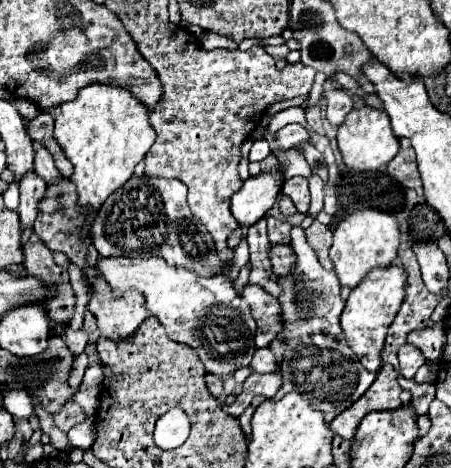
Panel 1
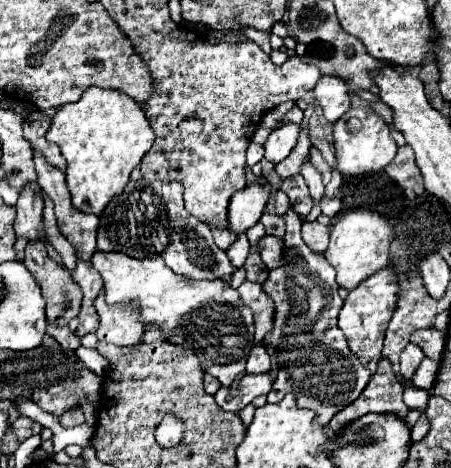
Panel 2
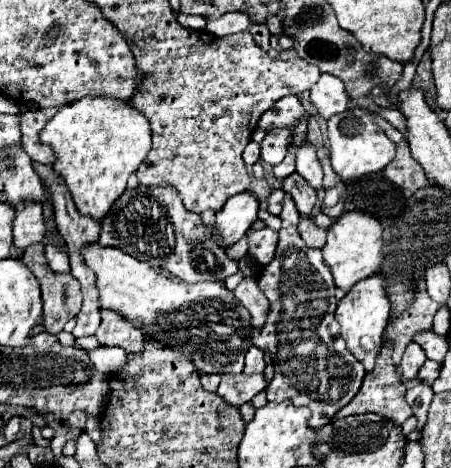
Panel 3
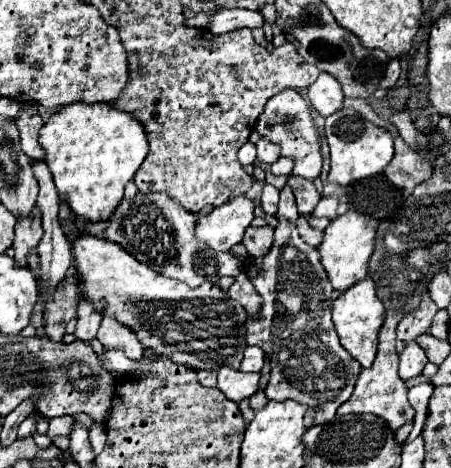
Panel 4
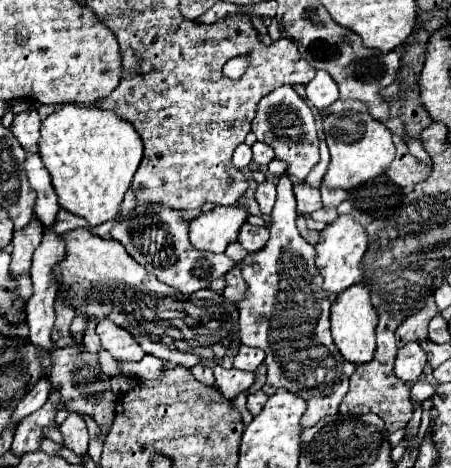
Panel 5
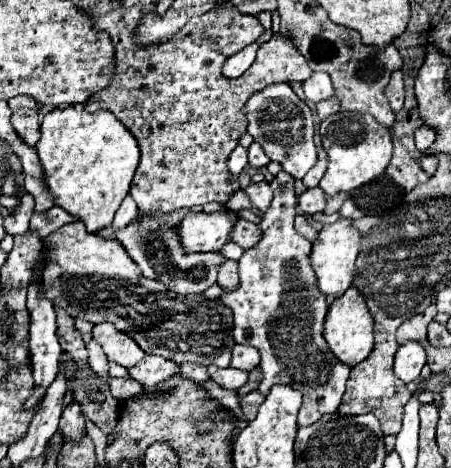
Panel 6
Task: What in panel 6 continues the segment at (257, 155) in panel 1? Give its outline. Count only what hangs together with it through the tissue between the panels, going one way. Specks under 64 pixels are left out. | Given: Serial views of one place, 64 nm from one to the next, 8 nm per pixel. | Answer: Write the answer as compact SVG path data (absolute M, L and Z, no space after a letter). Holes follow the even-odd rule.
M236 146L234 150L232 150L232 154L228 156L228 160L226 160L226 166L228 166L228 172L232 172L232 174L240 174L242 172L242 168L248 164L248 150L246 148L242 148L242 146Z

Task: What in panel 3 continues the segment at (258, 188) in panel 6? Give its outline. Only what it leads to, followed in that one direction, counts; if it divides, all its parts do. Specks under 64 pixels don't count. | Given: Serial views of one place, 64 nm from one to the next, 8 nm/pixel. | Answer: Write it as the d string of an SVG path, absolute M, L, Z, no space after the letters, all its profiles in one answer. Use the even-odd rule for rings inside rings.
M272 190L270 196L268 196L268 212L270 214L280 214L280 208L282 208L282 198L284 198L284 192L282 190Z

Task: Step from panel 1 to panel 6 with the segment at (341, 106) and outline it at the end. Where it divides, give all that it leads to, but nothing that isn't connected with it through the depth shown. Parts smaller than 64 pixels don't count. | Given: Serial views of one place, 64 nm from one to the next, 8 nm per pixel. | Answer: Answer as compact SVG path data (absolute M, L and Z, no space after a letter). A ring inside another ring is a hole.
M314 72L306 82L302 82L302 88L304 88L306 98L312 102L320 102L324 98L334 96L334 88L326 72Z

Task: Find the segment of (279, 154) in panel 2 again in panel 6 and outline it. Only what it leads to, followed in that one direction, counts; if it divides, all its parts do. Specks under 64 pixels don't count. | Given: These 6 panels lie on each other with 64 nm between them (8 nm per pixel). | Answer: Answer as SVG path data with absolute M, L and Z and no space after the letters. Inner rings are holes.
M252 142L252 144L248 146L248 166L252 166L252 168L262 168L262 166L266 166L268 162L270 162L270 158L262 152L260 144L258 144L258 142Z

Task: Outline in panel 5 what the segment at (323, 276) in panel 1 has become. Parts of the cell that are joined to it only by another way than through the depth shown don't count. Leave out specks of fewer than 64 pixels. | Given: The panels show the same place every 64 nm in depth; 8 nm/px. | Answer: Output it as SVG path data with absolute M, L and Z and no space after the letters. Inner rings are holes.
M284 174L280 176L278 184L276 184L276 204L270 212L270 238L266 242L264 248L260 248L258 252L250 252L242 262L242 278L246 282L246 292L244 298L234 302L238 312L240 312L240 342L246 346L256 346L260 350L266 352L264 364L268 368L268 380L264 384L264 392L272 394L276 392L276 388L286 388L290 392L296 392L304 398L306 402L306 412L302 414L302 426L314 426L320 418L324 416L332 416L338 414L338 406L344 398L344 394L348 392L348 380L352 376L352 372L356 370L354 364L348 364L338 352L336 346L332 344L332 336L328 332L328 316L330 316L330 300L328 300L328 292L322 290L322 280L320 280L320 272L314 266L314 246L308 244L298 228L296 228L296 198L292 192L292 180Z

